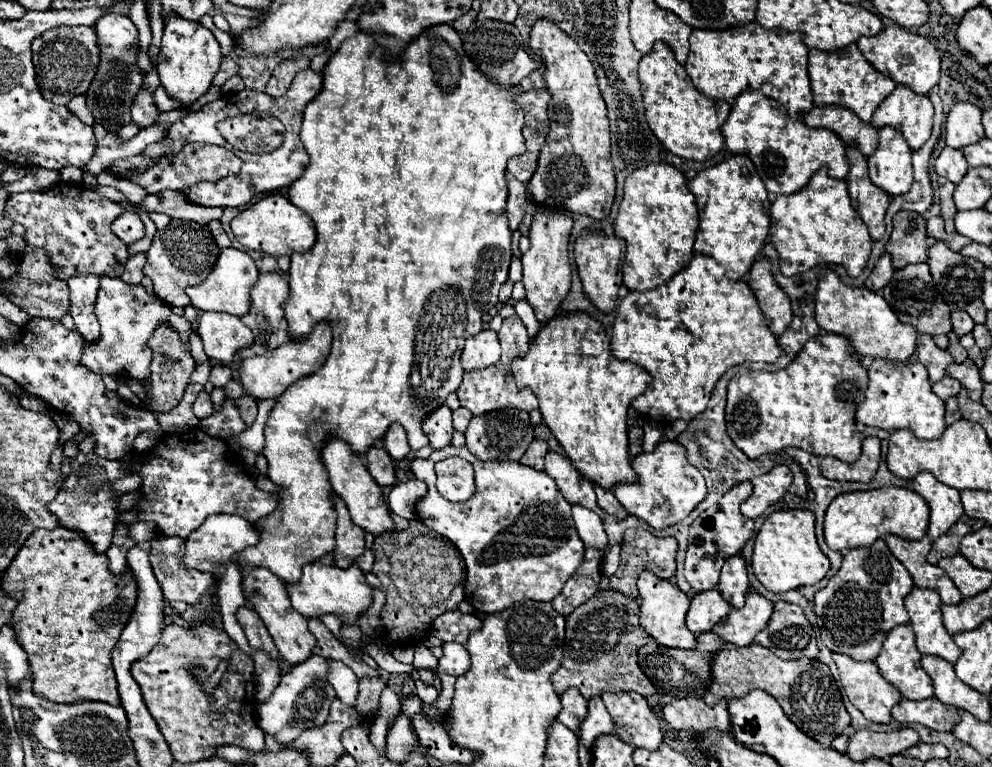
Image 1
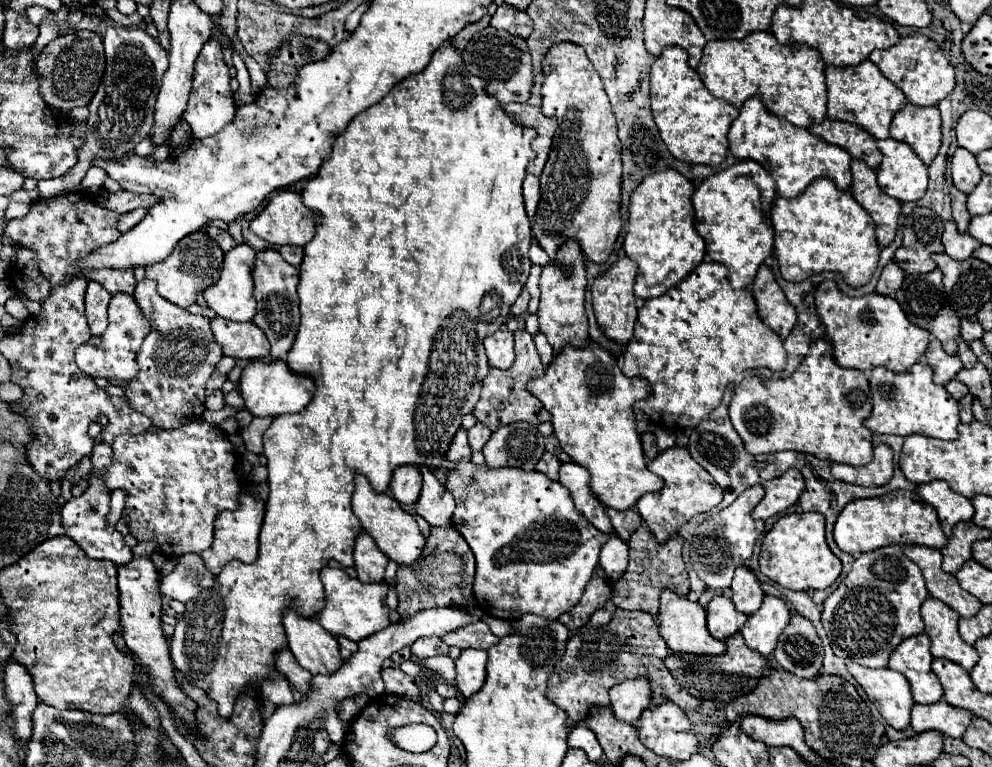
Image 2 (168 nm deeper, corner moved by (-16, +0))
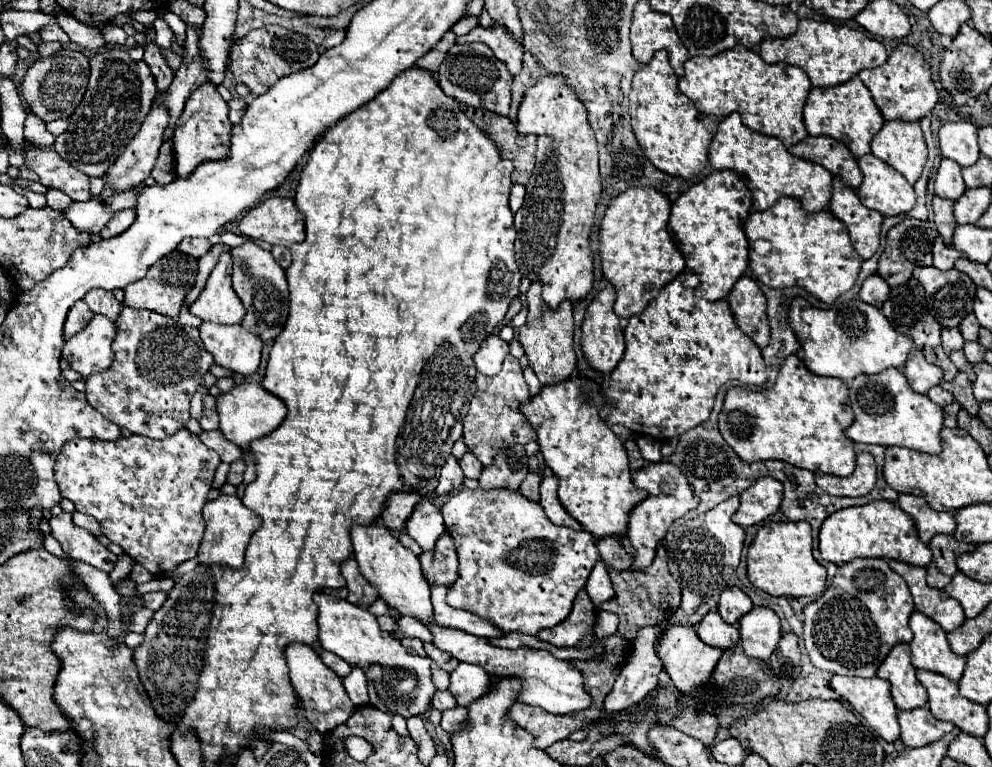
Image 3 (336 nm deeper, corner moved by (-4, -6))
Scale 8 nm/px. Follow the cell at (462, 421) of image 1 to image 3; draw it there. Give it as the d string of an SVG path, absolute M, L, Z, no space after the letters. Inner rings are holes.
M464 453L462 459L458 461L462 471L464 471L464 477L470 477L470 479L478 479L480 477L480 471L482 471L482 463L476 459L474 453Z

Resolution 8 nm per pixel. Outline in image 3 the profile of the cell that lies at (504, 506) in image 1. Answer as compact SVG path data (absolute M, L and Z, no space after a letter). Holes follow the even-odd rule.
M462 489L442 507L446 531L456 543L460 559L458 579L448 587L448 605L470 611L504 633L520 631L536 635L542 629L554 627L564 621L572 609L576 593L586 585L586 579L598 559L594 535L588 531L574 531L570 527L554 525L538 501L530 501L520 491L510 489Z

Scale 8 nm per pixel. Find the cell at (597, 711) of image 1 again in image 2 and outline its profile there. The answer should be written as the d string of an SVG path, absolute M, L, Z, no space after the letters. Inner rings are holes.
M648 677L628 679L610 689L610 707L616 719L636 725L640 713L650 705L650 681Z

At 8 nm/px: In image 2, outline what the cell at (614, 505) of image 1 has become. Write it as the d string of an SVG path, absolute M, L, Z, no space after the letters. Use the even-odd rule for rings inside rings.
M608 509L606 513L612 521L612 527L616 529L616 537L620 537L622 541L628 541L630 535L642 525L642 519L634 509L628 509L628 511L622 511L622 513L614 511L614 509Z

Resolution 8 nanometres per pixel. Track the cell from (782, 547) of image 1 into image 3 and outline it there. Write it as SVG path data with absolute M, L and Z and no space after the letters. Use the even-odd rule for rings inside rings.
M804 521L762 525L748 549L746 565L750 583L770 595L782 595L788 599L810 597L810 595L820 595L826 587L826 569L812 555L810 523Z

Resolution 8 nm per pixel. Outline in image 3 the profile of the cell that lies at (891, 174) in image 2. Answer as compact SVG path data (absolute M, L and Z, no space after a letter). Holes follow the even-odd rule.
M872 153L858 157L858 165L864 175L862 185L858 187L858 197L866 207L884 217L906 213L914 207L914 187L904 179L904 175L900 175L900 171L894 171L894 167Z

